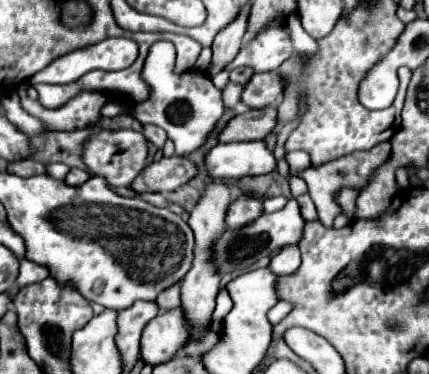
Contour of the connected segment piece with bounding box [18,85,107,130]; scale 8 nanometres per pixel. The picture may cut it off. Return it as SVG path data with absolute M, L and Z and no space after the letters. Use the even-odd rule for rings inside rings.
M20 85L18 94L21 105L35 118L39 118L47 130L77 130L85 128L99 120L99 110L107 102L103 96L73 96L69 102L55 109L44 108L37 100L31 100L27 95L27 86Z

